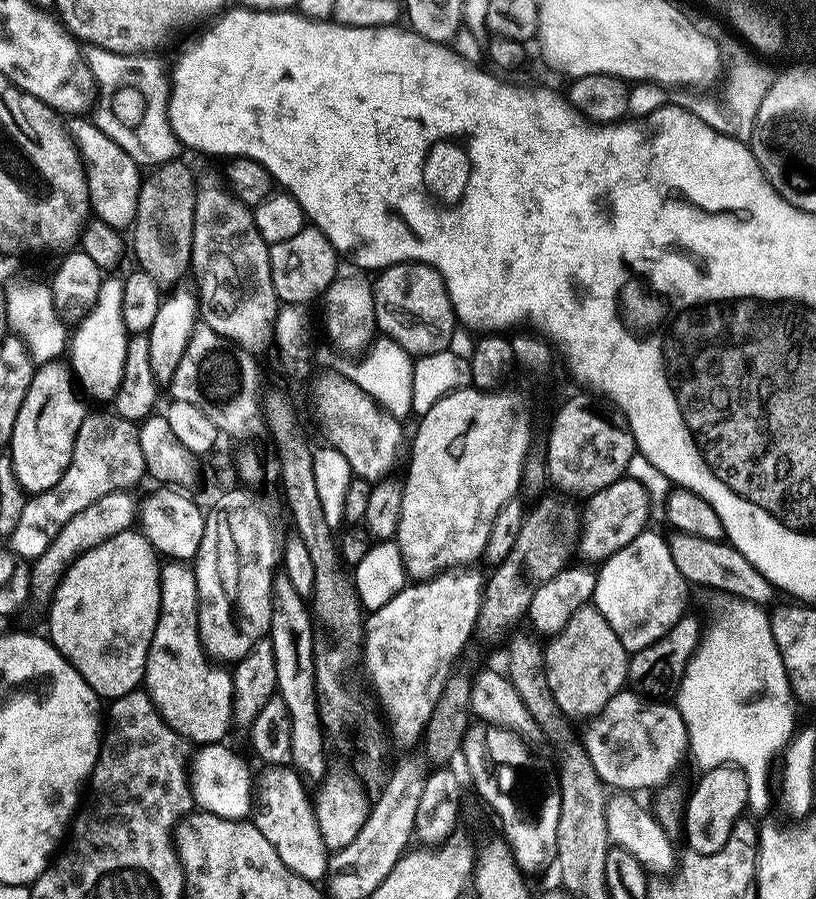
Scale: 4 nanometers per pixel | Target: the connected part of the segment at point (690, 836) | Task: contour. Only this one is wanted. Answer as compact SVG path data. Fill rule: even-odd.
M720 765L702 775L685 805L685 839L695 855L717 853L734 834L736 820L748 803L748 779L740 768Z

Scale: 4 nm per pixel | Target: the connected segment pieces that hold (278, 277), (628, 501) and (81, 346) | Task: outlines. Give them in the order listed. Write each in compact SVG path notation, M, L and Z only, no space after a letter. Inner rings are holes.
M306 226L298 230L294 238L286 238L286 242L271 245L268 257L270 278L274 282L276 298L284 306L308 306L311 300L319 301L324 291L336 281L336 267L342 263L330 238L315 226Z
M621 478L598 490L587 497L588 504L582 508L582 515L578 520L578 554L581 561L603 562L609 560L622 546L634 542L638 534L642 534L648 527L648 492L636 480Z
M99 303L94 311L75 325L70 336L70 366L78 379L79 387L85 393L88 391L98 400L112 402L115 401L116 391L122 382L122 366L126 362L130 333L122 322L119 303L104 303Z

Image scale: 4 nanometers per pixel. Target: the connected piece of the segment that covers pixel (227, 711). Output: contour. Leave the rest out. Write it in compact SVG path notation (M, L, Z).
M184 562L165 563L160 574L160 617L150 642L142 684L152 705L177 737L185 736L196 746L221 743L232 724L232 673L213 666L200 644L199 609L195 571Z

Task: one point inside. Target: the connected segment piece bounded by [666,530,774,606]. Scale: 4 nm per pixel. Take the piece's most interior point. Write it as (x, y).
(701, 561)

